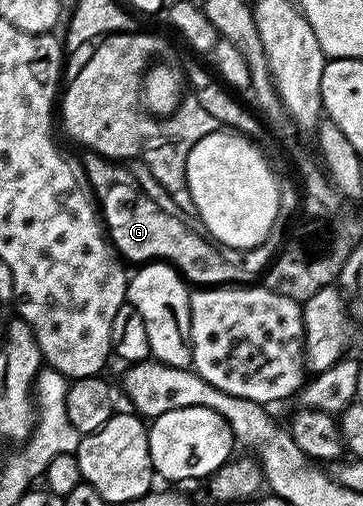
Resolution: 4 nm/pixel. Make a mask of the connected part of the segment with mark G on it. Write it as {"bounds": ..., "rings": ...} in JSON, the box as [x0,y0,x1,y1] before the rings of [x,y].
{"bounds":[81,152,245,287],"rings":[[[86,152],[84,156],[81,161],[82,167],[85,168],[84,180],[90,190],[97,189],[99,213],[103,218],[108,240],[112,248],[116,249],[126,262],[166,262],[172,265],[186,282],[197,287],[225,287],[230,283],[244,282],[241,281],[245,277],[243,266],[228,261],[224,257],[226,254],[208,236],[200,232],[197,234],[189,226],[192,224],[161,211],[138,188],[135,179],[128,173],[124,164],[111,161],[98,153]]]}

